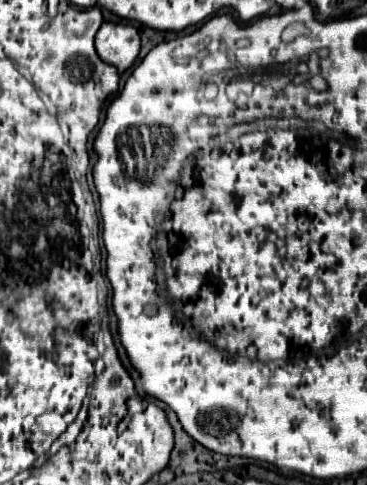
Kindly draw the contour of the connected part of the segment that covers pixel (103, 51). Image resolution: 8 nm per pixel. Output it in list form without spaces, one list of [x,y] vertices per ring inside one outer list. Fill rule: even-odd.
[[[104,22],[96,34],[96,52],[98,56],[116,66],[120,72],[128,70],[140,52],[140,36],[138,30],[130,24],[114,24]]]

